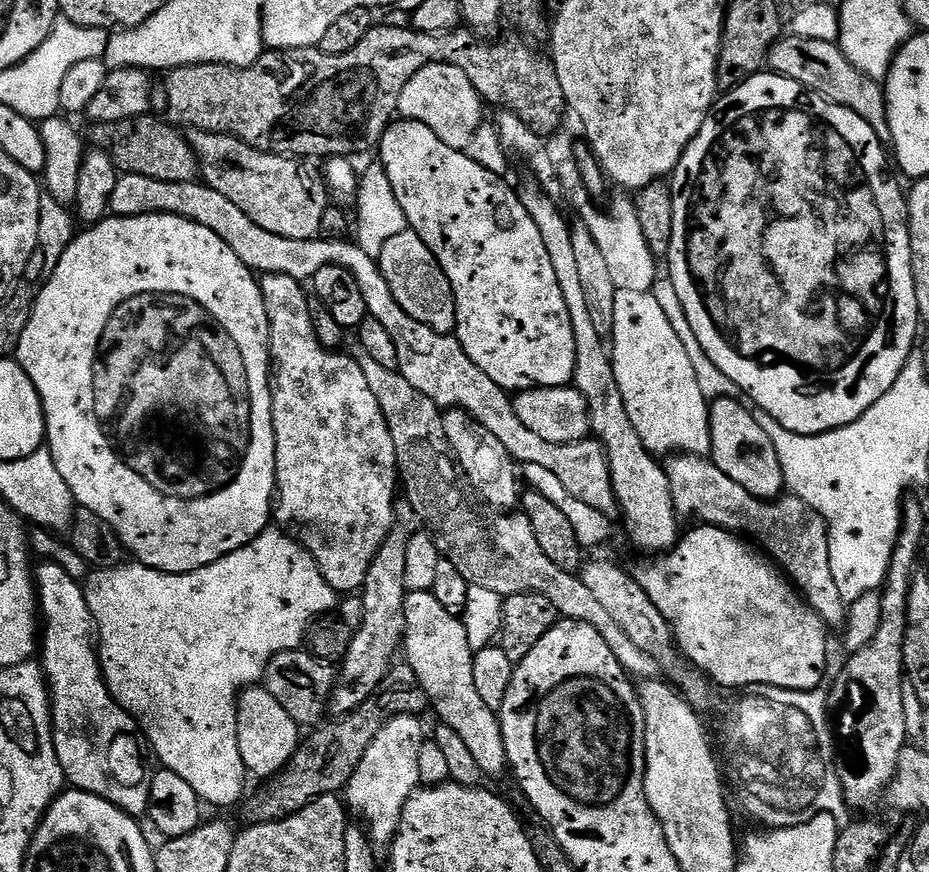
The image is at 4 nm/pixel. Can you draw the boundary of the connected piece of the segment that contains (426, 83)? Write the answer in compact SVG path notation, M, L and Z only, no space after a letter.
M428 64L425 68L418 70L406 82L398 101L398 112L403 119L417 120L422 122L422 126L430 126L430 130L434 130L434 134L438 134L438 138L446 142L446 146L461 150L467 149L470 138L474 138L474 130L478 130L485 119L483 110L485 111L480 95L474 90L470 78L466 78L466 74L462 74L462 70L455 68L452 64Z

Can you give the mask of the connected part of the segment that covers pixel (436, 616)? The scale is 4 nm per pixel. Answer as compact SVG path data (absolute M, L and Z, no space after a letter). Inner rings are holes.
M431 590L405 595L403 659L414 670L427 694L431 711L440 715L439 723L450 726L450 730L466 742L466 750L470 750L485 777L500 776L509 767L506 746L497 713L482 702L482 694L478 694L478 686L474 686L473 655L461 617L447 612Z

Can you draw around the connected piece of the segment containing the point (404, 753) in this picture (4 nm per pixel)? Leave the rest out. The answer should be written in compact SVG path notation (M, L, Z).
M393 716L387 720L370 742L366 754L362 754L362 762L358 762L354 774L348 779L347 788L343 789L342 796L347 807L360 811L373 845L387 845L396 835L402 810L420 784L418 744L426 736L420 722L420 716Z

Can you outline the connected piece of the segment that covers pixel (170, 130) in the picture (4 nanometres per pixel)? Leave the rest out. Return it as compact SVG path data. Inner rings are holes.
M155 114L133 116L122 122L92 124L90 130L91 147L104 152L121 173L142 174L146 178L158 178L158 182L193 182L197 179L200 163L188 144L187 135Z

